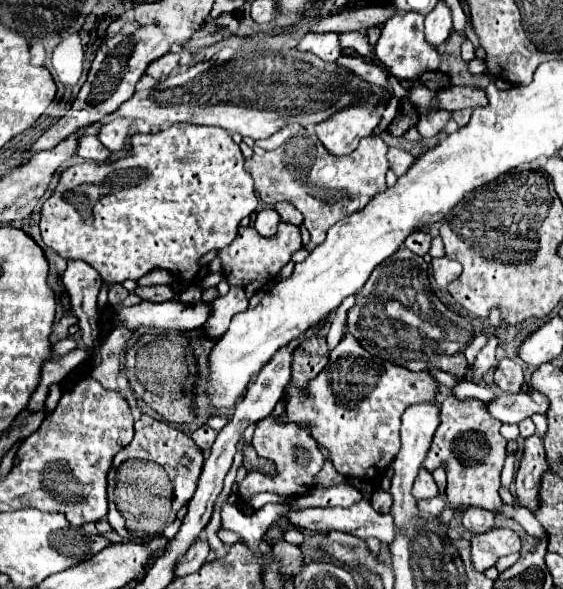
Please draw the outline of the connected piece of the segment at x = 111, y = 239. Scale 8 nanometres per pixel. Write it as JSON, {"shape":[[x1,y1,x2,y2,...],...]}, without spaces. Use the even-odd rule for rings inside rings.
{"shape":[[174,123,172,127,162,129,158,133,146,133,146,135,134,133,134,135,130,135,130,145,132,147,130,147,128,155,122,157,122,159,116,159,112,163,88,163,88,161,84,161,84,163,72,165,72,167,62,171,56,189,46,199,46,203,42,205,42,213,40,213,42,241,46,243,46,247,56,251,64,259,86,261,108,283,122,283,126,279,140,279,144,273,148,273,148,269,168,269,170,273,178,273,182,279,190,281,198,273,198,259,208,251,218,251,218,249,226,247,228,243,232,243,232,239,236,237,236,229,238,229,240,221,244,217,248,217,258,205,252,175,248,175,248,171,244,169,244,155,226,129,208,127,208,125,194,125,194,123]]}

